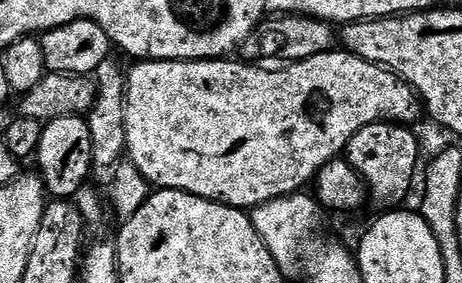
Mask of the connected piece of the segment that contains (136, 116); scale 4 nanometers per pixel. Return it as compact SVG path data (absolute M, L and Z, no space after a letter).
M333 51L330 53L323 53L322 55L314 55L310 59L305 61L294 61L285 64L283 67L276 67L276 70L271 73L271 68L261 67L256 63L245 63L240 59L217 59L214 61L140 61L133 69L127 70L126 76L128 79L128 90L126 91L126 143L128 144L126 150L127 160L133 165L140 174L148 181L149 186L156 189L181 189L187 193L193 193L199 197L206 198L207 201L217 201L219 205L229 205L235 209L242 209L245 211L251 211L257 209L262 203L268 203L270 199L278 199L279 197L285 197L291 193L301 192L305 187L311 186L316 180L316 172L324 166L328 161L335 161L347 150L348 140L353 137L356 132L362 127L367 125L375 125L380 123L413 123L420 117L422 117L422 102L419 97L416 96L416 90L412 86L406 84L402 77L396 76L390 69L384 68L383 65L376 65L373 61L367 61L361 57L356 57L353 53L347 51Z

